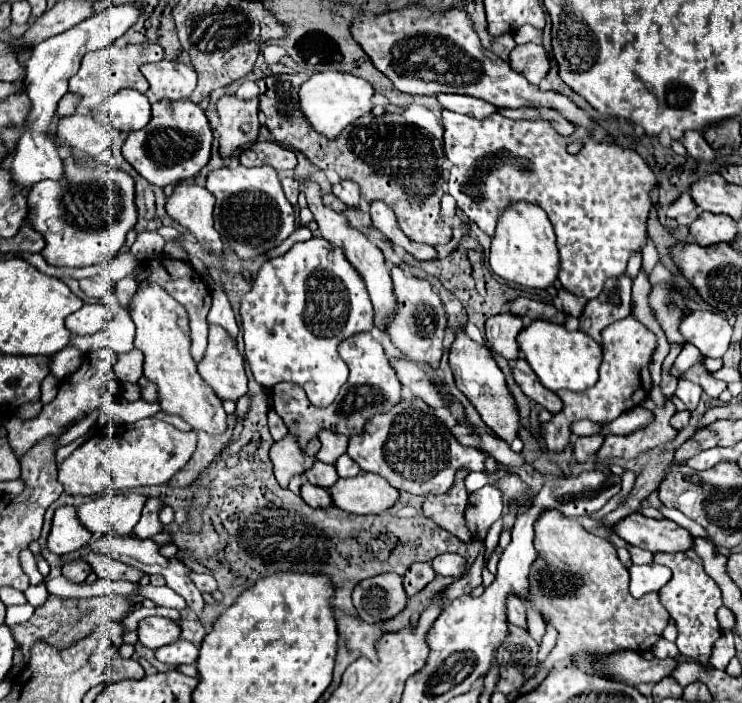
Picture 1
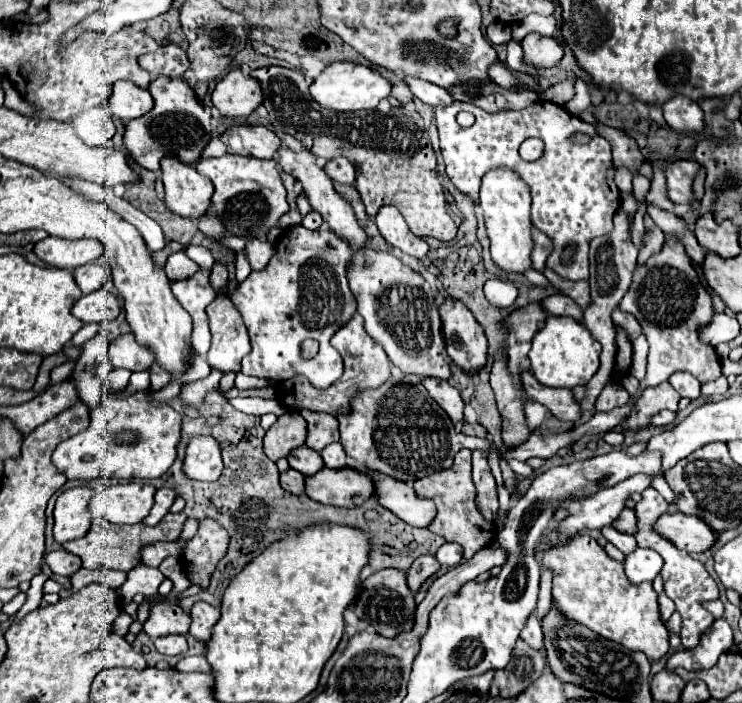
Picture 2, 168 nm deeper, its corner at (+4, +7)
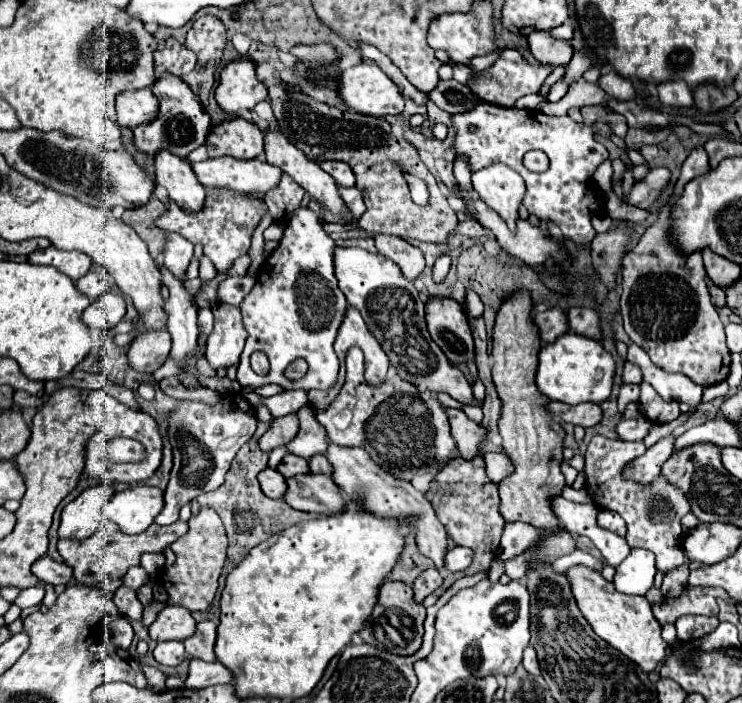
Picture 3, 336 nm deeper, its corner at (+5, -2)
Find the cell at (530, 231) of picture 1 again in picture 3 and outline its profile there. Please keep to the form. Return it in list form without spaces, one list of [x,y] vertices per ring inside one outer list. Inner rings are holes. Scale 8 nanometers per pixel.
[[[491,165],[473,173],[473,189],[487,207],[497,211],[511,231],[517,229],[519,207],[525,195],[525,183],[521,175],[507,165]]]

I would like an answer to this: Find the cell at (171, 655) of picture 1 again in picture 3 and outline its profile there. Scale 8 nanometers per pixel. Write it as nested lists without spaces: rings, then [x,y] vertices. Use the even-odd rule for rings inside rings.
[[[163,641],[157,643],[153,657],[161,663],[161,665],[169,665],[169,667],[177,667],[183,659],[185,659],[185,649],[181,641]]]

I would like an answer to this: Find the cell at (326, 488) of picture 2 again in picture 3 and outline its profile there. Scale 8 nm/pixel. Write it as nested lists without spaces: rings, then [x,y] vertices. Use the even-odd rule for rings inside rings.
[[[307,473],[303,477],[289,479],[287,485],[285,501],[293,509],[313,515],[335,515],[347,507],[347,501],[341,497],[341,489],[329,475]]]

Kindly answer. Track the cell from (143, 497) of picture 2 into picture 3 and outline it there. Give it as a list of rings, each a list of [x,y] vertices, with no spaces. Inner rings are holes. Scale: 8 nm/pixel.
[[[139,485],[115,493],[103,507],[103,515],[111,519],[123,533],[143,533],[163,509],[163,491]]]

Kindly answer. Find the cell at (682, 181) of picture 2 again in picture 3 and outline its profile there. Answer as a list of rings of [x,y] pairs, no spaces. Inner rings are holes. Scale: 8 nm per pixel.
[[[665,167],[651,169],[643,181],[635,181],[627,203],[635,205],[635,207],[643,207],[643,209],[655,205],[657,199],[661,197],[661,193],[669,187],[669,177],[671,177],[671,173]]]

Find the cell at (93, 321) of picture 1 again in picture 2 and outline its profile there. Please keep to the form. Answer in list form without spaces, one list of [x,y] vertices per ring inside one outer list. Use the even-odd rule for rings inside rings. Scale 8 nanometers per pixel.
[[[100,288],[100,290],[92,292],[92,294],[82,296],[74,304],[72,314],[76,318],[80,318],[84,324],[88,324],[88,322],[104,324],[104,322],[114,320],[120,314],[120,302],[110,290]]]

